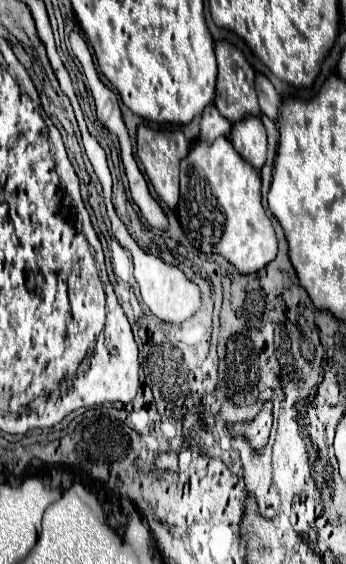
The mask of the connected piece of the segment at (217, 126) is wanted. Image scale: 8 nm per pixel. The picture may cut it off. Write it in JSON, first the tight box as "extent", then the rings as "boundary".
{"extent":[201,105,231,143],"boundary":[[[209,105],[201,115],[201,139],[211,143],[219,135],[229,137],[229,133],[231,133],[231,123],[215,109],[215,105]]]}

